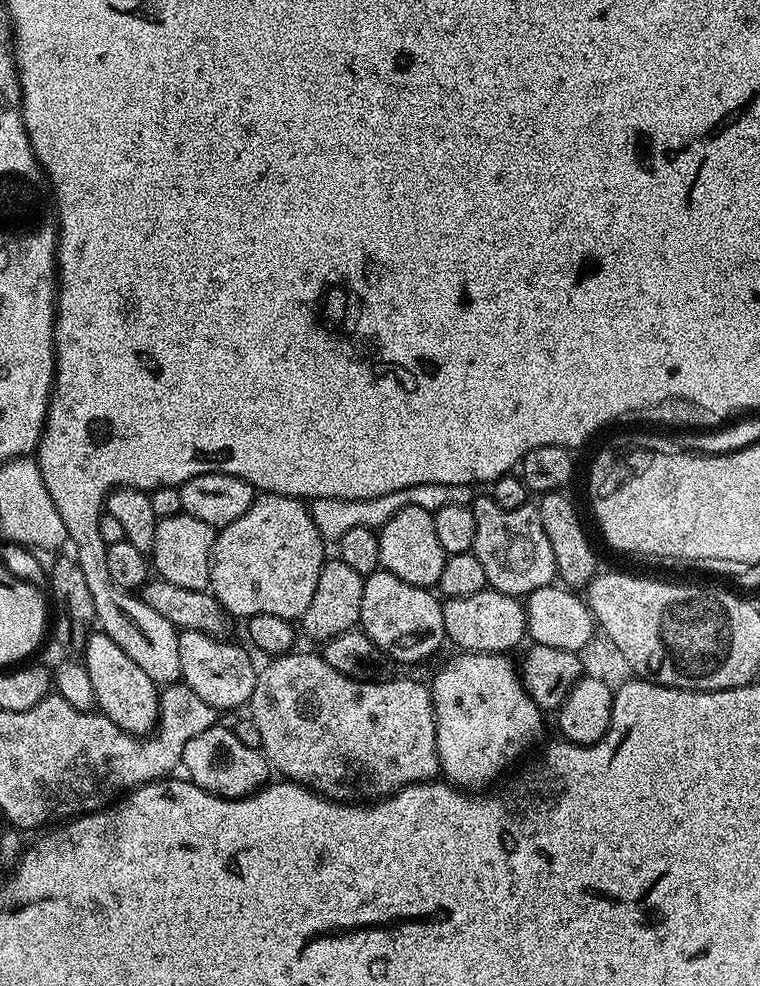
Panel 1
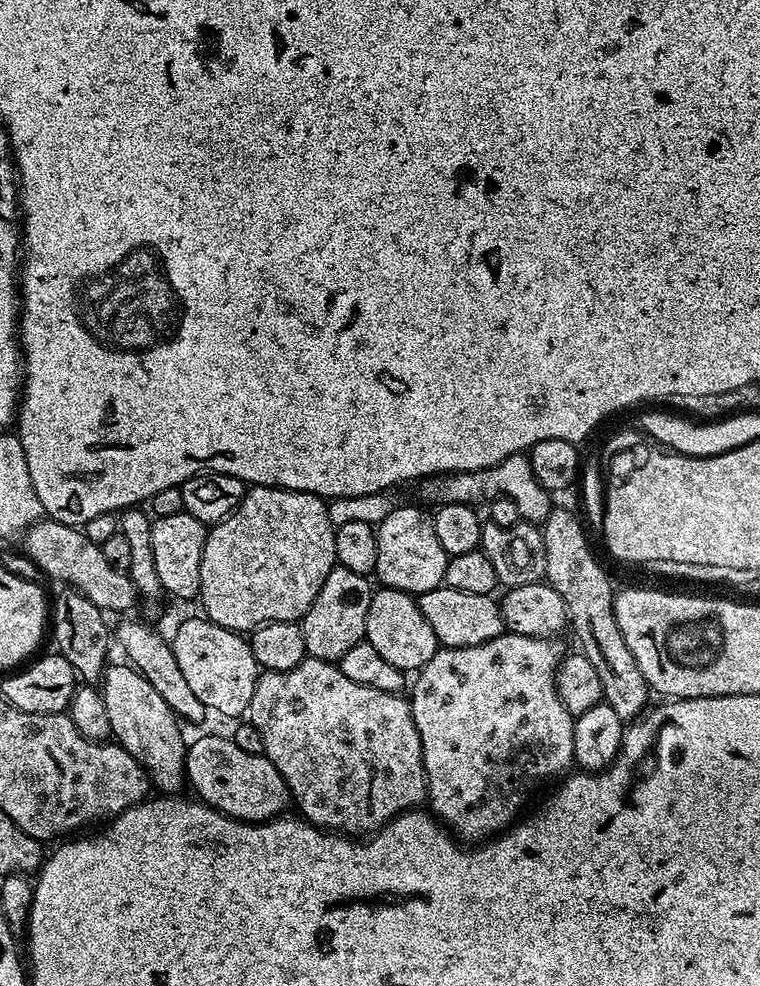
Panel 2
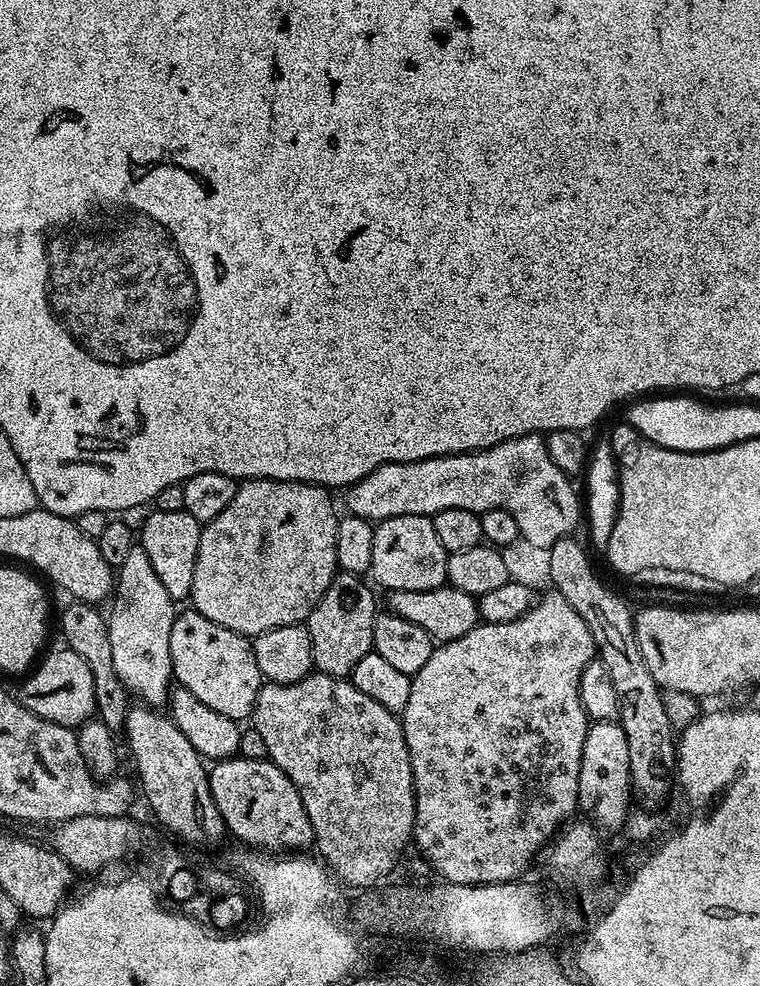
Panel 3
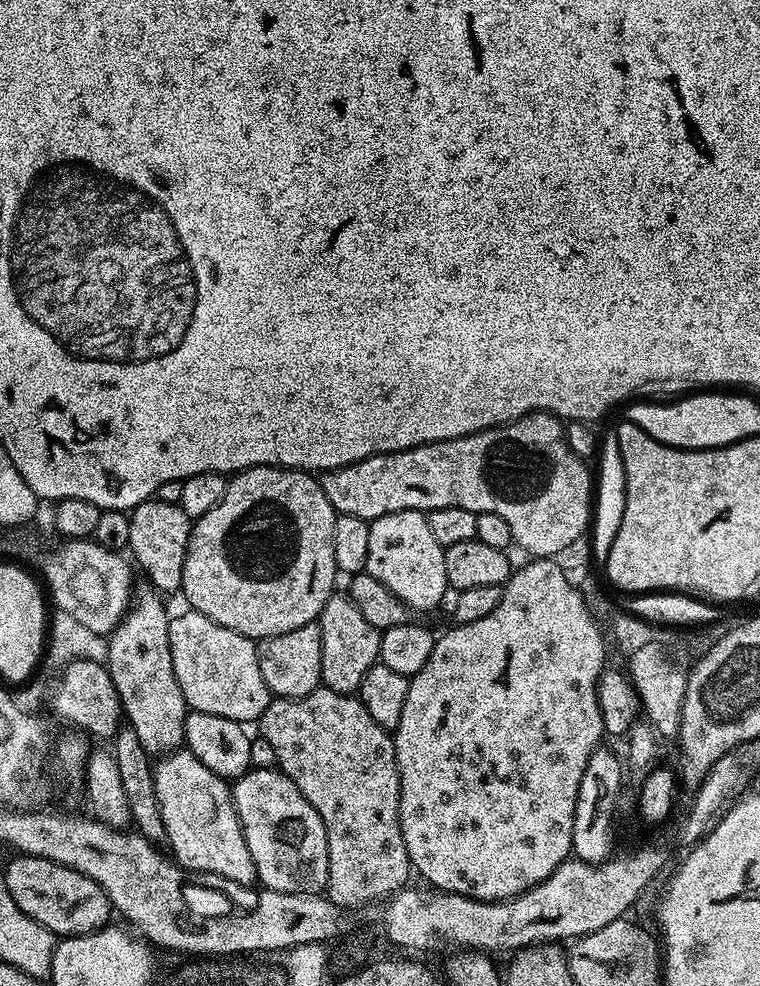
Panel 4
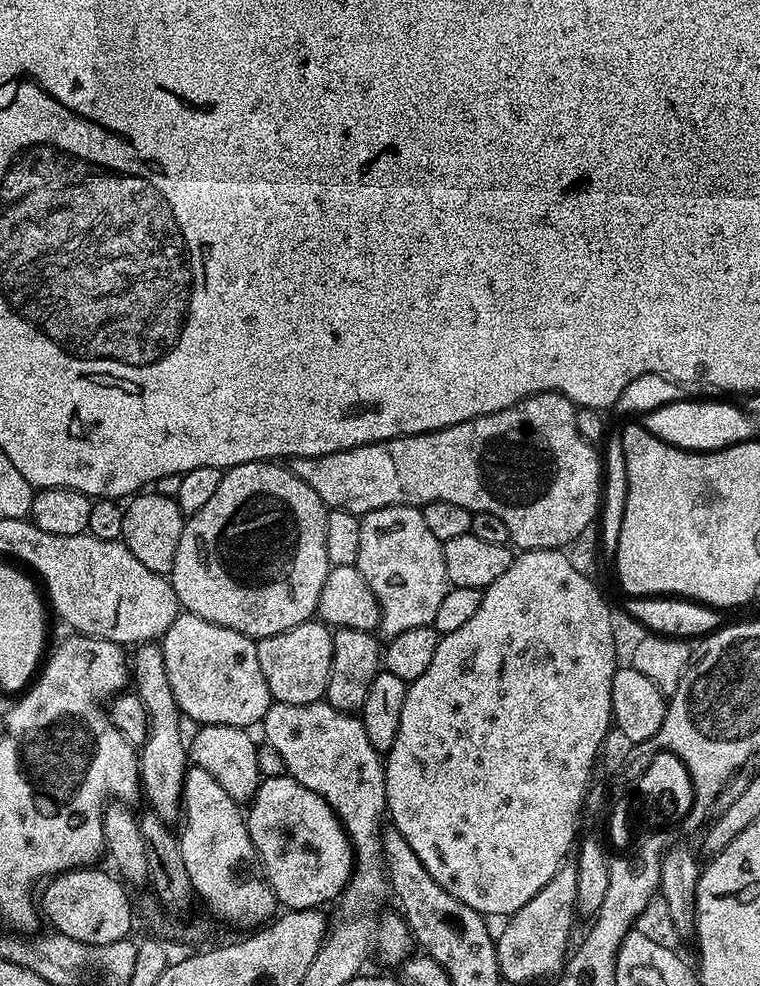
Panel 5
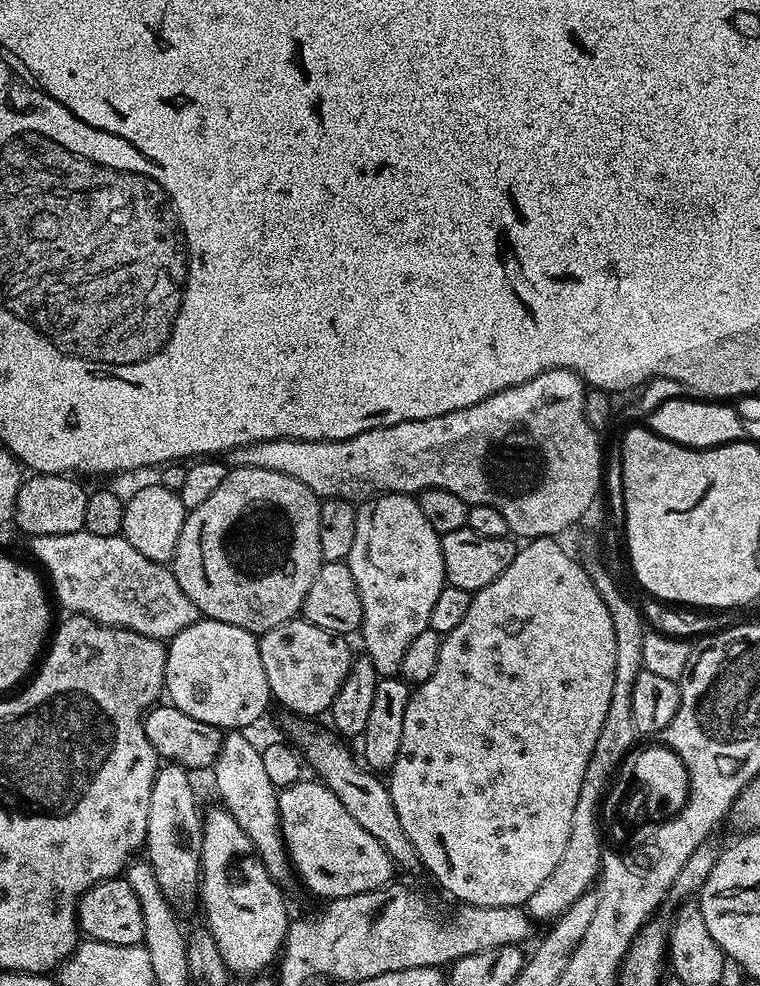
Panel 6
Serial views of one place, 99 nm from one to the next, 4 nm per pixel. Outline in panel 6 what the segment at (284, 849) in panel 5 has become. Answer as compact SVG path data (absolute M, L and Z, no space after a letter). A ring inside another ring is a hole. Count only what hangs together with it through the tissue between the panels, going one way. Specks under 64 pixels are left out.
M302 778L297 784L279 789L276 797L280 832L284 836L284 849L288 851L288 858L292 861L295 875L297 877L300 875L301 882L314 895L324 896L325 901L385 887L393 879L392 872L394 873L394 865L386 850L382 850L382 846L378 846L378 840L366 834L366 830L362 830L362 826L358 826L358 822L350 818L346 806L338 802L336 795L325 784L321 784L316 778L308 779Z

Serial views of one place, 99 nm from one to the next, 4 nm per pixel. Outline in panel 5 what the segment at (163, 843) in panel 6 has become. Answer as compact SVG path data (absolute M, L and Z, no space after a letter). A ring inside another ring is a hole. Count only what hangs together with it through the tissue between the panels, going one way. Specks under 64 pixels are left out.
M144 643L131 653L130 680L133 685L136 683L134 691L148 711L148 737L138 748L142 794L146 800L148 798L150 811L172 826L182 816L184 779L190 767L190 752L186 747L186 736L180 733L182 713L176 704L174 690L170 690L170 678L166 678L164 649L159 643Z

